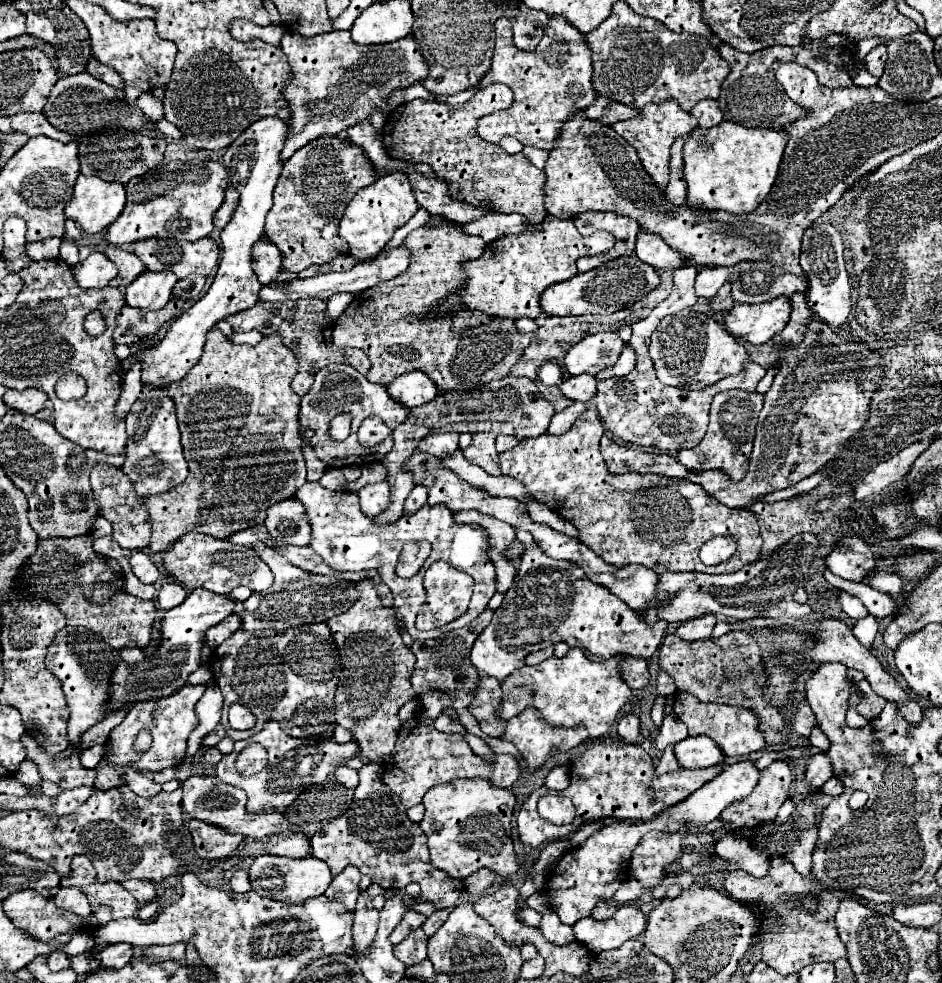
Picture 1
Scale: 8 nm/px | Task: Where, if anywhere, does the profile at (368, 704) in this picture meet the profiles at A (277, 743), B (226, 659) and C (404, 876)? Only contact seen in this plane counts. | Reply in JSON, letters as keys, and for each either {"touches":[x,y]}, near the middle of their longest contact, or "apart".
{"A":{"touches":[358,746]},"B":{"touches":[340,672]},"C":{"touches":[373,762]}}

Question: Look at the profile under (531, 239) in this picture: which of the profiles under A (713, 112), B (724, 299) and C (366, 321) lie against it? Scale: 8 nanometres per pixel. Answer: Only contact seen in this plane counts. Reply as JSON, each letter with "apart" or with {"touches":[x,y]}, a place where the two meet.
{"A":"apart","B":"apart","C":{"touches":[466,275]}}

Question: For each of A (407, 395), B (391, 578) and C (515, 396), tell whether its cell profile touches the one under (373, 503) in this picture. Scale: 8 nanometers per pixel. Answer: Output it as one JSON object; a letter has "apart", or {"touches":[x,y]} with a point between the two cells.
{"A":"apart","B":{"touches":[360,510]},"C":{"touches":[388,500]}}

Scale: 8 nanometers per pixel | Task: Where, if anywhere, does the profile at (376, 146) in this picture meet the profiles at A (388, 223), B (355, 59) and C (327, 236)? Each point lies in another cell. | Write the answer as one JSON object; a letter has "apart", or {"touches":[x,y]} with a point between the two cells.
{"A":{"touches":[390,172]},"B":{"touches":[355,125]},"C":{"touches":[367,156]}}

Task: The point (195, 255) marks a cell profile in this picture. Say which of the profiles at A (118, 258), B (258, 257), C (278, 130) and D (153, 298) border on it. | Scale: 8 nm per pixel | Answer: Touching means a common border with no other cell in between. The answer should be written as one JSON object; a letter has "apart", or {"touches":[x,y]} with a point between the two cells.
{"A":{"touches":[139,259]},"B":"apart","C":{"touches":[220,255]},"D":{"touches":[163,271]}}

